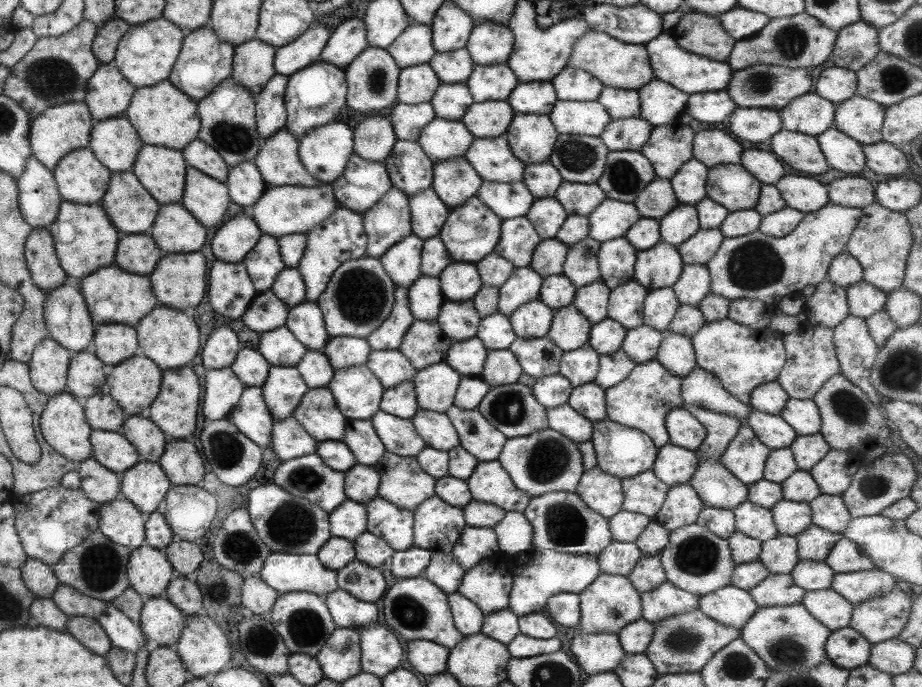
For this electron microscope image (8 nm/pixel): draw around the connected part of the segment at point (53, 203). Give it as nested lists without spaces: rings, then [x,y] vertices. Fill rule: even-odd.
[[[27,158],[27,166],[17,180],[19,210],[25,222],[33,227],[45,227],[55,221],[62,199],[51,171],[37,161]]]

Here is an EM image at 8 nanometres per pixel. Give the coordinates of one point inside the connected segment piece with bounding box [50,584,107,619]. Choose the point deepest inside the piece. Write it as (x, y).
(72, 603)

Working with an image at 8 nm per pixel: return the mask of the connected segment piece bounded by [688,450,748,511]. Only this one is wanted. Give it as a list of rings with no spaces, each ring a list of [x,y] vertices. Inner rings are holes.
[[[694,452],[698,463],[688,486],[703,502],[703,507],[715,507],[732,511],[747,501],[748,486],[735,478],[719,460],[705,460],[702,452]]]

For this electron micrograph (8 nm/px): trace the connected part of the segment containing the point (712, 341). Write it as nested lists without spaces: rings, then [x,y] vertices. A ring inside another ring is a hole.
[[[733,320],[705,322],[690,338],[696,365],[715,375],[733,398],[749,406],[749,394],[756,386],[774,381],[785,362],[781,333],[749,329]]]

